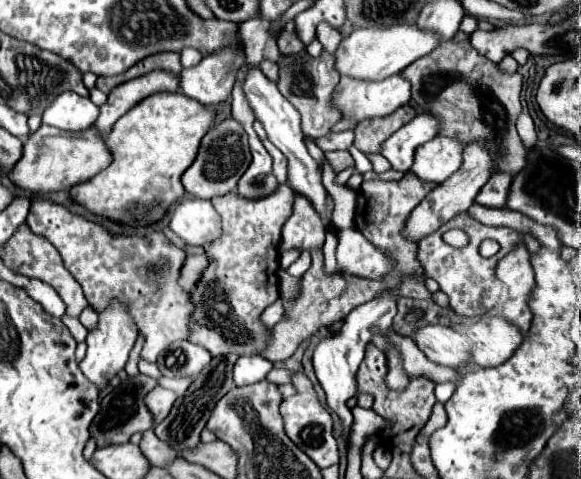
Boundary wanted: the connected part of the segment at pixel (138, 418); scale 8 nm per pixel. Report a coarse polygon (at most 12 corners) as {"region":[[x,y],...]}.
{"region":[[139,374],[101,400],[89,426],[97,448],[153,426],[143,398],[157,380]]}

